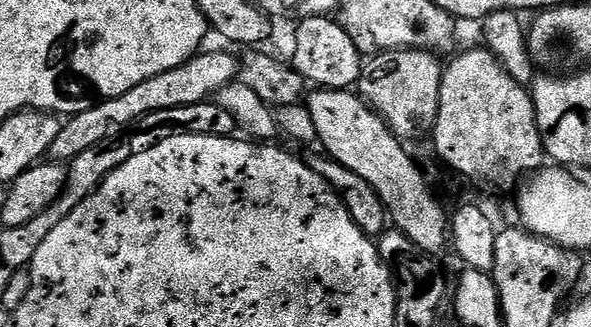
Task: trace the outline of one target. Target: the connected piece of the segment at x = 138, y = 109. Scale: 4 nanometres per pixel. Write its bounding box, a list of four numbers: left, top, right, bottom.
[49,51,239,164]

